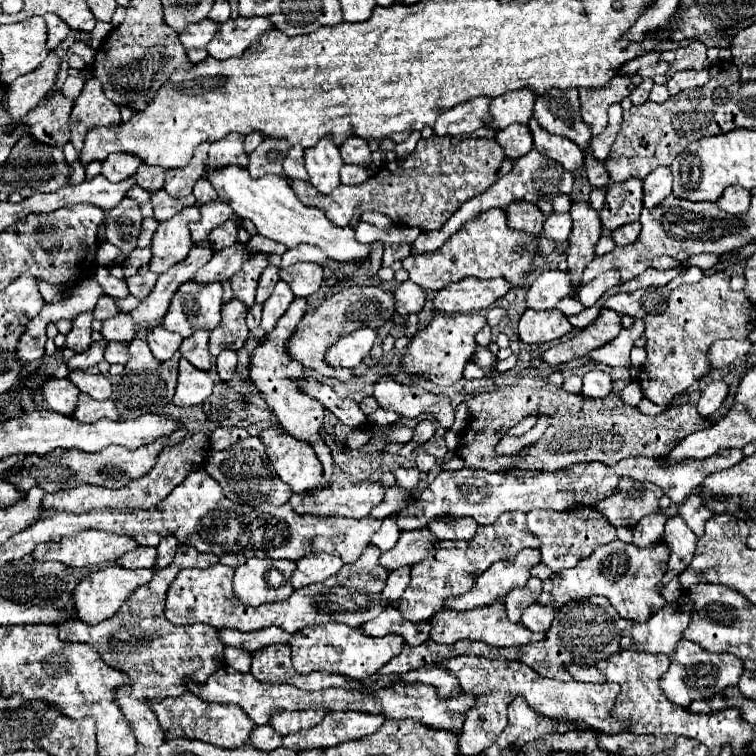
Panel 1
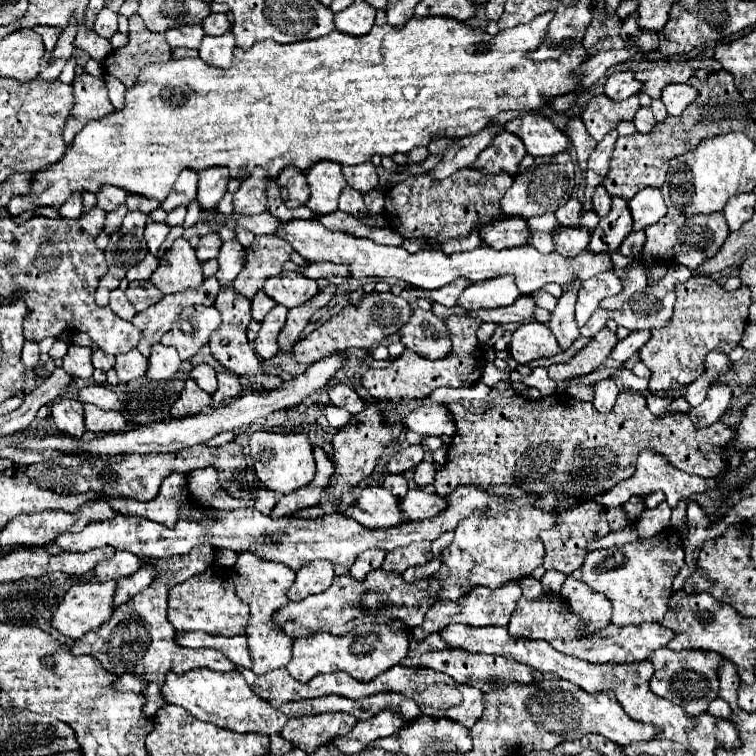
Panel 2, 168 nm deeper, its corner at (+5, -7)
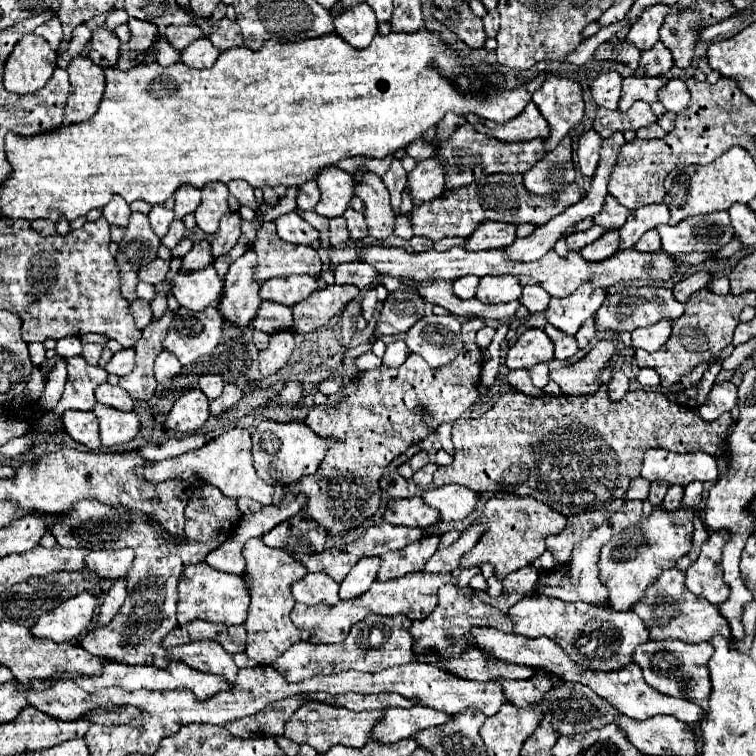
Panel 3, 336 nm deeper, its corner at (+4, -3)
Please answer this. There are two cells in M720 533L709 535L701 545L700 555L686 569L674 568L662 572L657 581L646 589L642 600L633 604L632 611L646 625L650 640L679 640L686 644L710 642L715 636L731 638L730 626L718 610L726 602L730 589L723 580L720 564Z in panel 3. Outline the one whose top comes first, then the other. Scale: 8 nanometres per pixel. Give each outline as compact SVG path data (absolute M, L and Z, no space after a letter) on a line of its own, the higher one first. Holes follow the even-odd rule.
M713 533L709 535L709 539L701 545L700 555L694 562L686 569L686 588L691 593L698 595L710 601L714 605L721 605L726 602L730 594L730 589L723 580L723 569L720 564L720 533Z
M674 568L662 572L657 581L646 589L642 600L633 604L632 611L646 625L650 640L679 640L686 644L710 642L715 636L731 638L730 626L718 610L718 606L707 599L694 595L686 588L685 571Z

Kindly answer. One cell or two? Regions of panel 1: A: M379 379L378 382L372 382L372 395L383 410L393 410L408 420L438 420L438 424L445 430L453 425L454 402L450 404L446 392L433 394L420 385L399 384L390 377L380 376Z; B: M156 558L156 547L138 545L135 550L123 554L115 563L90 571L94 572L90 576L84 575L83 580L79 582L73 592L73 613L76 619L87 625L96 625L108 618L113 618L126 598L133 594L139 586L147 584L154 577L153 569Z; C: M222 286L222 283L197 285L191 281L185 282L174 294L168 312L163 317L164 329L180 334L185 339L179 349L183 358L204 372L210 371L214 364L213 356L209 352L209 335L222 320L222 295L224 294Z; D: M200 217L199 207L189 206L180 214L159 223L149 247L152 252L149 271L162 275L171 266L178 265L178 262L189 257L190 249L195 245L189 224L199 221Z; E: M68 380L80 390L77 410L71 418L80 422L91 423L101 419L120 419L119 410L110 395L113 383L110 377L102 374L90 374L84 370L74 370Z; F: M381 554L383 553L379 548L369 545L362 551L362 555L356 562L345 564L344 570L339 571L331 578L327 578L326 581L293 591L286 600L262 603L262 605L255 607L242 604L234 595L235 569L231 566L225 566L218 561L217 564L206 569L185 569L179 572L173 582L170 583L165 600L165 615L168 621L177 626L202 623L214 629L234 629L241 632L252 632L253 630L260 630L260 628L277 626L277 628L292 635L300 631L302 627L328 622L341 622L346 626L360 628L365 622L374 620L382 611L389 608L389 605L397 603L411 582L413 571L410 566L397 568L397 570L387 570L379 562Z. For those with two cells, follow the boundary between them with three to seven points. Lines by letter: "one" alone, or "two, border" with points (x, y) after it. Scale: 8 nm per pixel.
A: one
B: two, border (114, 565), (131, 569), (152, 569)
C: two, border (209, 331), (198, 329), (190, 337), (184, 338)
D: one
E: two, border (81, 393), (88, 394), (99, 400), (109, 399)
F: two, border (391, 570), (381, 591), (382, 597), (389, 604)

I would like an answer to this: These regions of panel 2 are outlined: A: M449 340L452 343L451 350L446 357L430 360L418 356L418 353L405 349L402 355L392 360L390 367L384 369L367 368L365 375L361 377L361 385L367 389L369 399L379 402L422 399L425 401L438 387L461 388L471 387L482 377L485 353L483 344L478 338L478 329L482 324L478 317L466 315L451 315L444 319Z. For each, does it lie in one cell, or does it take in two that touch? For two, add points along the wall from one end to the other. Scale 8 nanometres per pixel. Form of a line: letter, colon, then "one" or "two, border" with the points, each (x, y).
A: one

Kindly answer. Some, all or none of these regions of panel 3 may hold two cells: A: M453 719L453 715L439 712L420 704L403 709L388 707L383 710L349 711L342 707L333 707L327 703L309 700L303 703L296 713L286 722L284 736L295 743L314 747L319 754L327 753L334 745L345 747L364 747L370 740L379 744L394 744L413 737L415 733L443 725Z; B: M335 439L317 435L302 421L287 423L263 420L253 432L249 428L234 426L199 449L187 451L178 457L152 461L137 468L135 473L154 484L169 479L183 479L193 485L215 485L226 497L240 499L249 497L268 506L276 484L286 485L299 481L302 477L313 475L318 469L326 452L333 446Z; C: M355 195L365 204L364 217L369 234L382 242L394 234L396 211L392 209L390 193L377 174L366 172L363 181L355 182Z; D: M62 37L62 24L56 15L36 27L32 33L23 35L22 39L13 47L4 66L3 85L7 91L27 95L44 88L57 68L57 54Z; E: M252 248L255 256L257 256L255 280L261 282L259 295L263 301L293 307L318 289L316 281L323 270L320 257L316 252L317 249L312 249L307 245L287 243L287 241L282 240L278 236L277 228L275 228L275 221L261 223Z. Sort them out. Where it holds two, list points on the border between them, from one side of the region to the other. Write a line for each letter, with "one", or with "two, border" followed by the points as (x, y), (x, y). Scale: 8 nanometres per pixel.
A: two, border (383, 710), (382, 717), (370, 730), (371, 739)
B: two, border (251, 432), (250, 451), (252, 466), (264, 481), (274, 486)
C: one
D: two, border (33, 32), (41, 36), (57, 53)
E: two, border (316, 278), (305, 273), (295, 273), (286, 276), (276, 276), (261, 282)

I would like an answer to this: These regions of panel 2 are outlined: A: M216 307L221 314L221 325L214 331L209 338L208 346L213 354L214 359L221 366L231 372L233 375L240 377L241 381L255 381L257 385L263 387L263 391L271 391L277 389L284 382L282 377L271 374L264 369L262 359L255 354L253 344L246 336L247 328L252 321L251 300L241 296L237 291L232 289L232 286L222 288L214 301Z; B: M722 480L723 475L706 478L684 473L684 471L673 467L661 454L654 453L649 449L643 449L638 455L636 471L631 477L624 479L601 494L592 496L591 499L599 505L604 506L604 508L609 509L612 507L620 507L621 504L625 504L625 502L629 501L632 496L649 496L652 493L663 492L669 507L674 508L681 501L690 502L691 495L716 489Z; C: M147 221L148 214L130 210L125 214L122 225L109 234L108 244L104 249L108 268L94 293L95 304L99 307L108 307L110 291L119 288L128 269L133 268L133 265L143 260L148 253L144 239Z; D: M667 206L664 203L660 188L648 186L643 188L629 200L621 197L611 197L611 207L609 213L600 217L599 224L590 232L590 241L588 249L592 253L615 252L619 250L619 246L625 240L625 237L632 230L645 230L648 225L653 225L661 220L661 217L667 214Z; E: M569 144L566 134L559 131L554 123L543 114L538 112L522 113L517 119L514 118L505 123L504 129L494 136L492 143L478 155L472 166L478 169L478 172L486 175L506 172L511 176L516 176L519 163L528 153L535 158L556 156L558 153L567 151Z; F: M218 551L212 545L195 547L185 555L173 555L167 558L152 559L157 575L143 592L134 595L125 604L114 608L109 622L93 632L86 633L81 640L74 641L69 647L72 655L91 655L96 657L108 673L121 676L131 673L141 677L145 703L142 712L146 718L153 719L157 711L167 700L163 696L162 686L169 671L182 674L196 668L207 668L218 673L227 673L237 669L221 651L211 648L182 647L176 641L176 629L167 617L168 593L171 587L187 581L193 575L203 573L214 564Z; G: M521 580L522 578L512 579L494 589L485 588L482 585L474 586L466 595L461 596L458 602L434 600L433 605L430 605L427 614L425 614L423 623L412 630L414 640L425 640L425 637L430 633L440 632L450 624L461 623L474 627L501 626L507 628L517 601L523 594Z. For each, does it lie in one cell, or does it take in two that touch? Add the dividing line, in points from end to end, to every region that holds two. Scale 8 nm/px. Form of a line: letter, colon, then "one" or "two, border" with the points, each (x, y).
A: one
B: one
C: one
D: two, border (628, 200), (627, 204), (633, 229)
E: two, border (504, 128), (514, 133), (520, 139), (527, 153)
F: one
G: one

